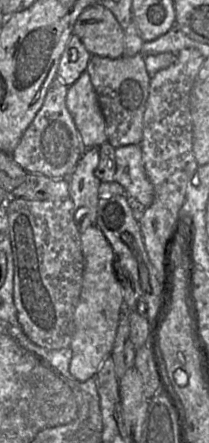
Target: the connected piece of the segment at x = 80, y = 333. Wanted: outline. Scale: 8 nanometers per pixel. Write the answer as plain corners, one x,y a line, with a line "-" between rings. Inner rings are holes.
97,225
80,229
80,241
84,271
79,301
74,311
75,331
70,343
72,359
69,371
76,380
84,382
96,377
104,360
111,355
124,302
124,287
119,279
124,279
124,273
118,261
115,267
115,252

